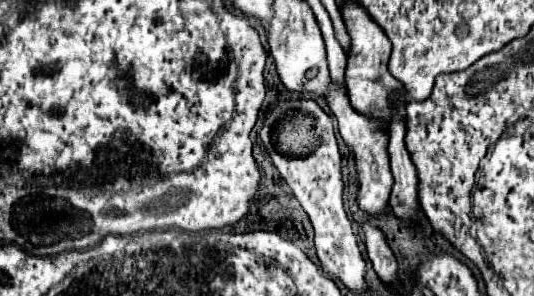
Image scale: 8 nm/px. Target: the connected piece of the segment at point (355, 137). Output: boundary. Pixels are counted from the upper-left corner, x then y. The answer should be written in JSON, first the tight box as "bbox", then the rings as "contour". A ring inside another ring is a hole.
{"bbox":[327,82,393,216],"contour":[[[331,82],[331,86],[329,86],[327,102],[329,102],[329,110],[335,114],[335,118],[339,122],[339,134],[341,134],[343,142],[351,148],[351,152],[355,156],[355,168],[357,168],[357,176],[359,176],[357,204],[367,214],[381,216],[389,208],[389,194],[393,188],[393,174],[389,170],[389,156],[387,156],[389,138],[379,130],[377,120],[371,120],[371,118],[359,114],[349,104],[349,98],[345,98],[345,94],[339,90],[339,86],[335,82]]]}

